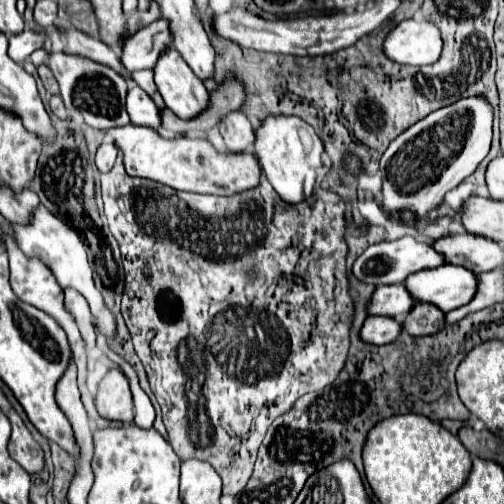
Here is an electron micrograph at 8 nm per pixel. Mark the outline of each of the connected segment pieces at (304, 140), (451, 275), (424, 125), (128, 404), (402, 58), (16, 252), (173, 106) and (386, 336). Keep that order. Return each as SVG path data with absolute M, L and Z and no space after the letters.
M267 115L259 127L255 127L253 153L257 155L259 167L279 197L289 203L299 203L311 195L315 173L321 167L321 151L323 143L315 129L295 115Z
M457 265L425 269L405 279L409 293L417 301L433 303L445 313L467 305L477 293L477 283L479 277L473 271Z
M483 97L459 99L457 103L429 113L391 141L381 163L387 167L383 181L383 209L395 213L409 209L423 217L435 209L443 195L469 177L485 159L491 145L493 111Z
M113 369L105 375L105 379L99 383L97 391L97 411L103 419L109 421L121 421L123 425L133 425L133 397L127 383L127 377Z
M405 19L391 29L383 41L385 57L401 65L429 65L441 55L439 29L429 21Z
M3 235L5 239L5 245L7 245L7 253L9 253L9 265L11 265L11 287L13 287L13 293L23 301L23 303L29 303L49 315L53 315L57 319L57 323L61 323L61 327L65 329L67 337L69 337L69 343L71 343L71 349L73 349L73 357L79 361L81 359L81 353L83 353L83 339L81 339L81 333L77 329L77 323L75 323L75 317L67 311L65 307L65 297L63 297L63 289L57 287L57 279L53 279L49 267L45 267L45 263L41 263L39 259L29 259L27 255L21 255L21 249L17 247L17 243L9 237L9 235Z
M167 47L161 53L161 59L157 59L153 73L165 105L177 117L193 119L207 107L207 89L203 87L201 79L197 79L197 75L189 71L189 65L181 59L177 49Z
M373 315L367 317L361 329L361 339L373 345L387 345L393 343L401 335L401 323L397 319Z

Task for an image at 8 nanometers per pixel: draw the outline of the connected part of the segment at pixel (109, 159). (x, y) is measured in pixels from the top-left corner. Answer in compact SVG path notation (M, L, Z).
M111 139L103 141L101 147L99 147L99 151L97 151L97 157L95 157L95 163L97 163L99 171L101 171L101 173L103 173L103 171L109 171L109 169L113 167L117 155L119 155L117 145L115 145Z

